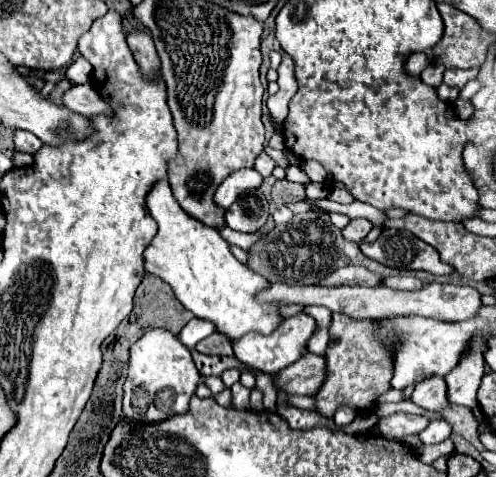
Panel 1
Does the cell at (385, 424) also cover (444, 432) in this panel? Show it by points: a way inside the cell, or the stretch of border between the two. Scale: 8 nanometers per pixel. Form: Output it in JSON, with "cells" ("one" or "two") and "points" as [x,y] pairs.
{"cells":"two","points":[[418,435],[419,432],[421,432],[421,430],[424,430],[428,426],[428,423],[430,421]]}

